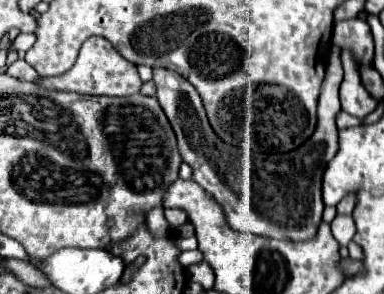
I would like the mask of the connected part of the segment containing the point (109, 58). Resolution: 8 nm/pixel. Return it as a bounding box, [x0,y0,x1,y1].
[35,37,137,95]

